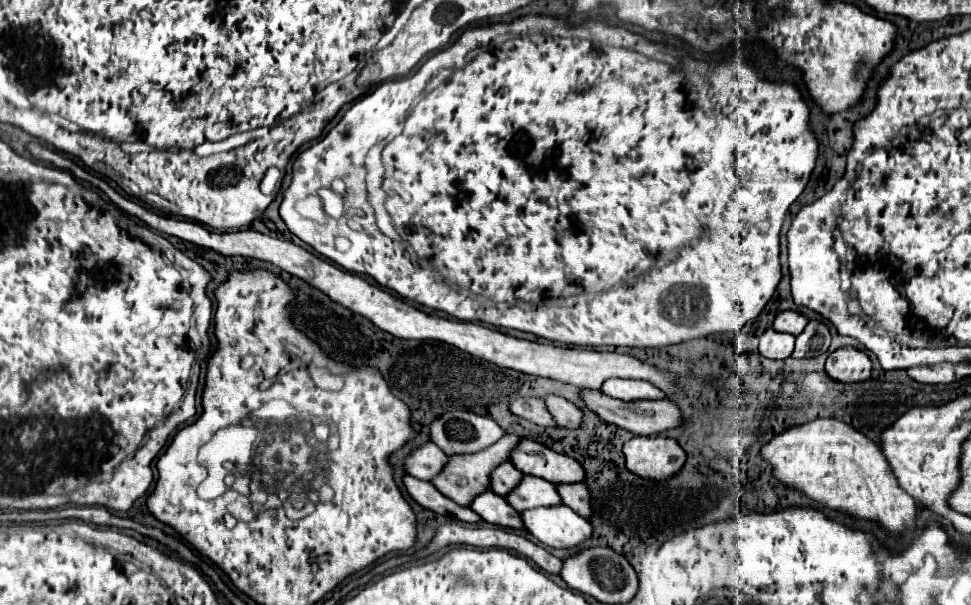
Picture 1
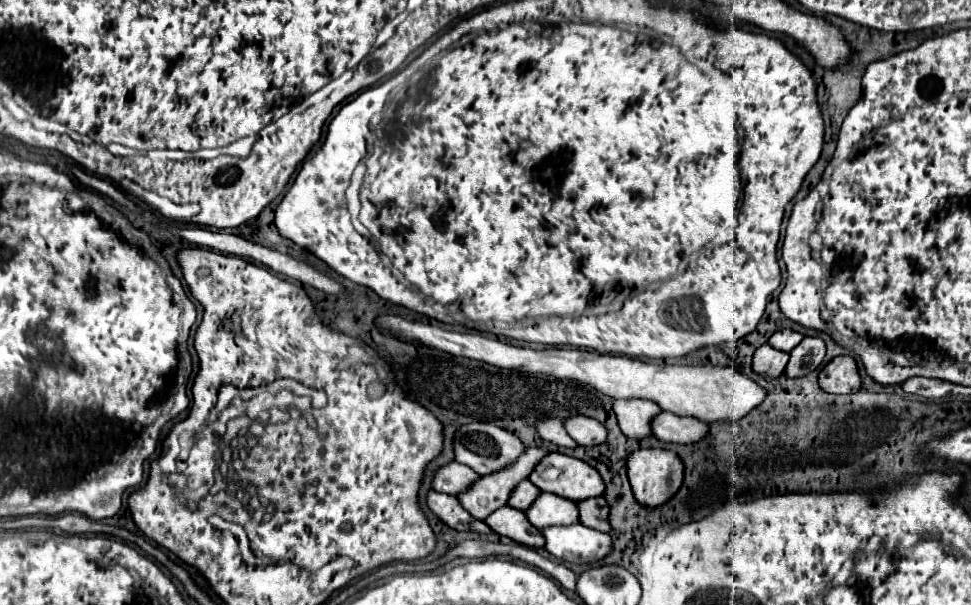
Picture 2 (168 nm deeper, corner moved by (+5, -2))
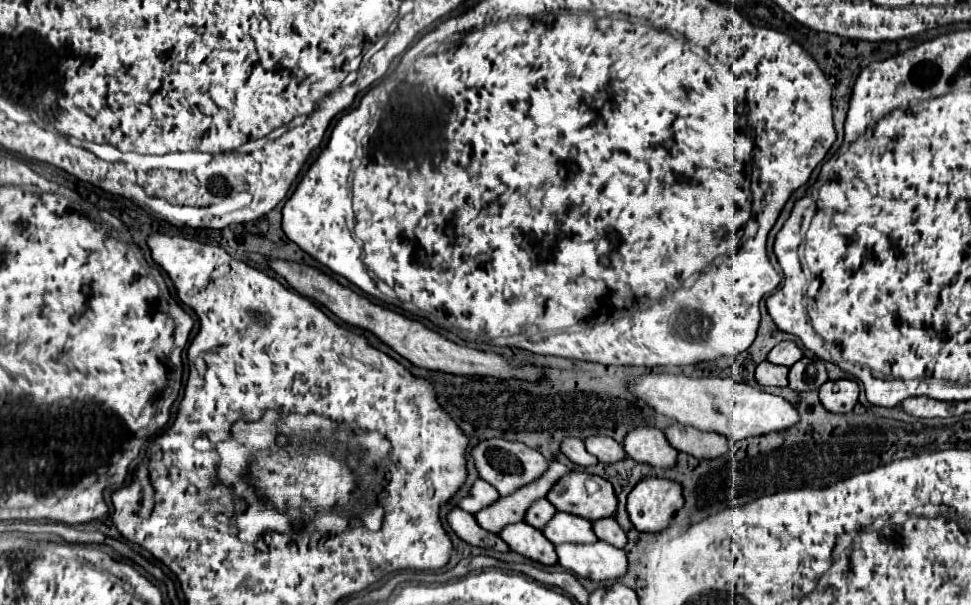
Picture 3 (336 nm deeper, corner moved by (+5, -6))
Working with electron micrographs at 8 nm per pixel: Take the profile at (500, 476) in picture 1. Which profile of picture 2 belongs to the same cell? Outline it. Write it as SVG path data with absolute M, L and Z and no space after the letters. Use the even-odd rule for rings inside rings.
M525 480L517 490L513 490L515 494L511 494L511 498L509 498L509 506L513 506L513 508L519 508L521 512L525 512L535 500L537 500L537 496L539 496L539 490L529 482L529 480Z

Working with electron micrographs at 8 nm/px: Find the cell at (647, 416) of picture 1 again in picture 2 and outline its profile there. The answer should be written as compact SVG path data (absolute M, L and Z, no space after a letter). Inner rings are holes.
M661 412L655 416L651 428L655 438L673 444L695 444L709 434L709 424L697 418L681 418L671 412Z

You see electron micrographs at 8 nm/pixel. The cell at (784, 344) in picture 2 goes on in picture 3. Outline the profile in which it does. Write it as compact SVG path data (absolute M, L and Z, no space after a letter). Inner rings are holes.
M783 340L779 342L767 356L769 362L773 364L783 364L783 366L793 366L799 358L803 356L801 348L793 340Z

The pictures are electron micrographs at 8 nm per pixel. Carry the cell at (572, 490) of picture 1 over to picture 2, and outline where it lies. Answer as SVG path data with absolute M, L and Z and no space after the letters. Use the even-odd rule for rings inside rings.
M603 496L599 498L589 498L577 504L579 506L579 518L581 524L587 528L595 528L599 532L611 532L611 524L607 522L609 518L609 506Z

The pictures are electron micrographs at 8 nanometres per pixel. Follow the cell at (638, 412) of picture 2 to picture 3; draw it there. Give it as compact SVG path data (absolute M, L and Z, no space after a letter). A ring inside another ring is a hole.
M637 426L625 434L625 452L637 460L653 466L673 466L677 450L669 446L667 438L655 426Z

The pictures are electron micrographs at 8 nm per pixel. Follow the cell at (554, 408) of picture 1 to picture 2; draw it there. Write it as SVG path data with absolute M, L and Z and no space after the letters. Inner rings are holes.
M575 416L565 422L565 430L569 436L581 446L599 446L607 440L607 428L587 416Z

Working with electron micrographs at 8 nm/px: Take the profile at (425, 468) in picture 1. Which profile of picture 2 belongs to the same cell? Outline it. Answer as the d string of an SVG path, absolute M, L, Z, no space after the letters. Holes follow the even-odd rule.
M451 462L451 464L437 470L435 480L433 480L433 488L437 492L449 494L449 496L459 496L459 494L463 494L463 490L473 486L479 478L481 476L477 476L469 466L459 464L459 462Z

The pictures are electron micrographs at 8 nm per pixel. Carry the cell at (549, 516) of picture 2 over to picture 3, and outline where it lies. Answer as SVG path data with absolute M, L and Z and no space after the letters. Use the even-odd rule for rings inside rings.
M555 512L555 516L545 524L543 534L553 542L595 542L591 522L567 512Z

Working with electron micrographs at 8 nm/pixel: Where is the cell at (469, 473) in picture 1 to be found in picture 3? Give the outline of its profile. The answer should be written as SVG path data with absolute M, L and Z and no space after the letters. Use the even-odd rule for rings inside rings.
M553 460L549 464L547 472L541 478L537 478L537 480L521 486L519 490L515 490L515 492L511 492L507 496L499 496L493 504L489 504L487 508L483 508L477 514L473 514L475 520L477 520L477 524L481 528L485 528L487 532L499 534L499 530L503 526L513 524L513 522L521 522L523 516L525 516L525 512L527 512L527 508L531 506L531 502L535 502L537 498L543 498L547 494L547 490L567 470L569 470L567 466L563 466L563 464L559 464L559 462Z

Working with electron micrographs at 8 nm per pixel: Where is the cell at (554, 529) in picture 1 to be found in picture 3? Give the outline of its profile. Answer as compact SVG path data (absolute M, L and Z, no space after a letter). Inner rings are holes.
M603 540L593 544L559 544L555 546L559 564L569 572L595 582L617 580L627 572L627 556Z

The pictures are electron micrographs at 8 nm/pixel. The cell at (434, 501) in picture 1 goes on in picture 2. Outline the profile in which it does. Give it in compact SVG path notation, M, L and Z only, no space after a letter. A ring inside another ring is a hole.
M431 490L427 496L427 504L447 526L451 526L455 530L463 530L463 532L471 530L477 534L493 532L485 522L471 518L471 514L467 514L467 510L463 506L459 506L459 500L455 496L447 496L447 494Z

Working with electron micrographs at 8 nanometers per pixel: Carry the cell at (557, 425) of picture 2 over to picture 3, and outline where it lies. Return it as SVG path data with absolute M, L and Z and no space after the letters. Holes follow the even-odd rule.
M565 438L565 440L561 442L561 452L563 452L573 464L583 466L583 468L597 462L595 456L587 454L587 450L585 450L585 446L583 446L583 440L579 440L579 438Z

